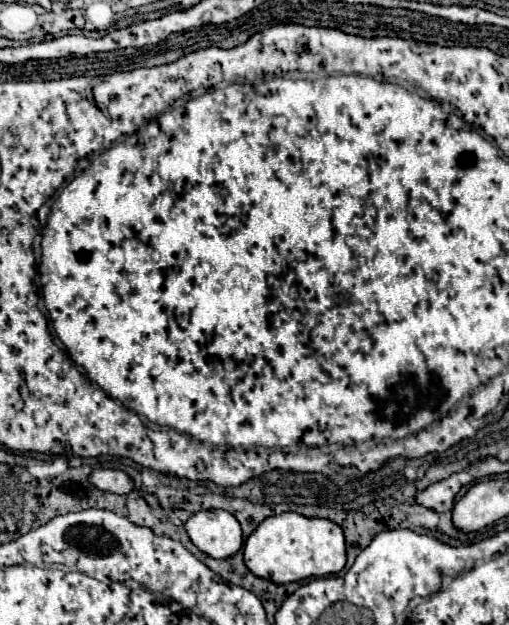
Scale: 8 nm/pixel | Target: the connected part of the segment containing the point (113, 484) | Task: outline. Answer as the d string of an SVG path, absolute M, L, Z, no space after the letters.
M99 469L99 471L93 471L89 481L103 489L103 491L109 491L109 493L119 493L119 495L125 495L133 489L133 483L131 479L123 473L123 471L115 471L115 469Z

